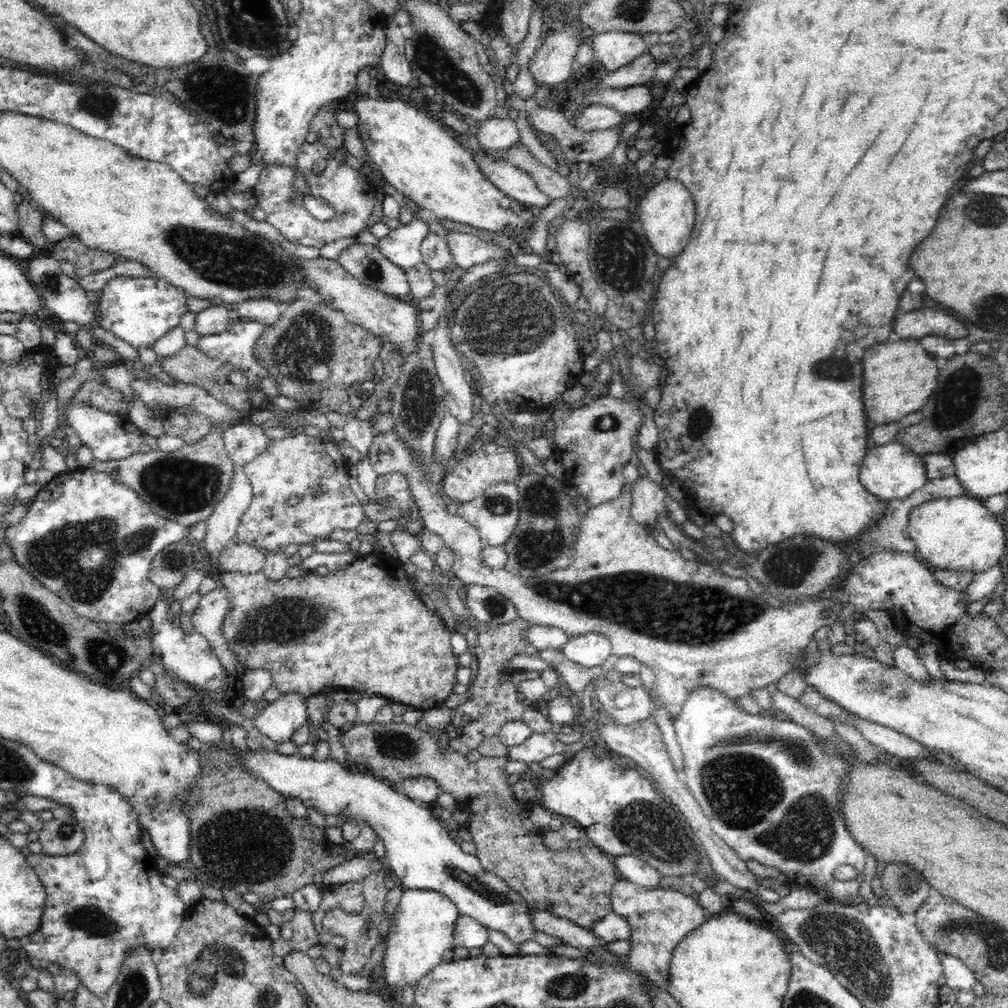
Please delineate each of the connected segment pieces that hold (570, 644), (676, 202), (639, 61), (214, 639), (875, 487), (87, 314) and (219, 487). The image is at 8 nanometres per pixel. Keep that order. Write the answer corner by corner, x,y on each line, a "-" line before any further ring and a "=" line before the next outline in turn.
595,631
570,637
562,651
568,660
585,667
602,665
613,654
607,635
=
666,176
661,182
649,186
646,196
640,200
638,214
649,245
658,256
674,258
688,244
695,225
695,201
691,191
679,179
=
646,52
635,58
630,64
615,71
610,71
607,76
596,80
602,87
628,87
646,85
654,78
654,70
658,66
654,55
=
218,587
202,595
196,610
191,614
193,628
208,639
210,646
219,656
222,667
228,673
228,693
230,702
228,707
239,710
243,705
239,698
243,692
242,676
244,669
240,664
240,659
230,650
228,643
222,635
222,624
229,610
229,600
225,589
=
892,440
886,443
877,443
869,447
868,452
859,470
860,482
870,494
878,495
879,498
888,501
894,498
904,498
916,492
929,480
927,468
924,467
923,456
914,452
906,443
=
48,250
36,253
28,260
28,278
41,296
45,310
50,311
54,318
60,322
74,321
79,325
97,325
97,304
90,303
86,297
86,291
79,281
68,277
62,269
60,262
56,260
=
234,424
210,426
209,432
196,444
185,444
173,452
137,451
128,458
116,461
98,462
93,459
88,467
116,476
116,480
139,494
157,515
175,519
176,522
189,527
197,522
206,521
230,488
235,465
228,457
223,434
232,425

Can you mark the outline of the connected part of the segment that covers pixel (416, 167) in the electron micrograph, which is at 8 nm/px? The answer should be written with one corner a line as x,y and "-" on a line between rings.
360,95
352,110
358,116
356,134
368,152
371,162
378,164
379,172
402,197
417,209
430,210
434,217
446,218
454,222
470,225
494,235
510,231
510,239
515,249
526,249
535,216
532,207
539,210
547,207
552,198
538,190
535,180
520,168
516,168
503,158
492,158
476,149
464,149
448,132
440,120
430,118
424,111
416,109
407,102
394,98
380,98
378,95

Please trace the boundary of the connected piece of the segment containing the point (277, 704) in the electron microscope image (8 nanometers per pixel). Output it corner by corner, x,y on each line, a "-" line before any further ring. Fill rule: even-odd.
300,692
281,693
253,718
253,727
274,742
291,740
294,731
308,722
306,698

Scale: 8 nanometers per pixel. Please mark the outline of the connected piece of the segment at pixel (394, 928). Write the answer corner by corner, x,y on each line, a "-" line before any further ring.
404,889
400,902
392,916
388,931
388,946
384,954
382,970
386,984
396,992
420,982
430,970
442,962
442,956
453,949
456,919
460,911
447,895
436,890

